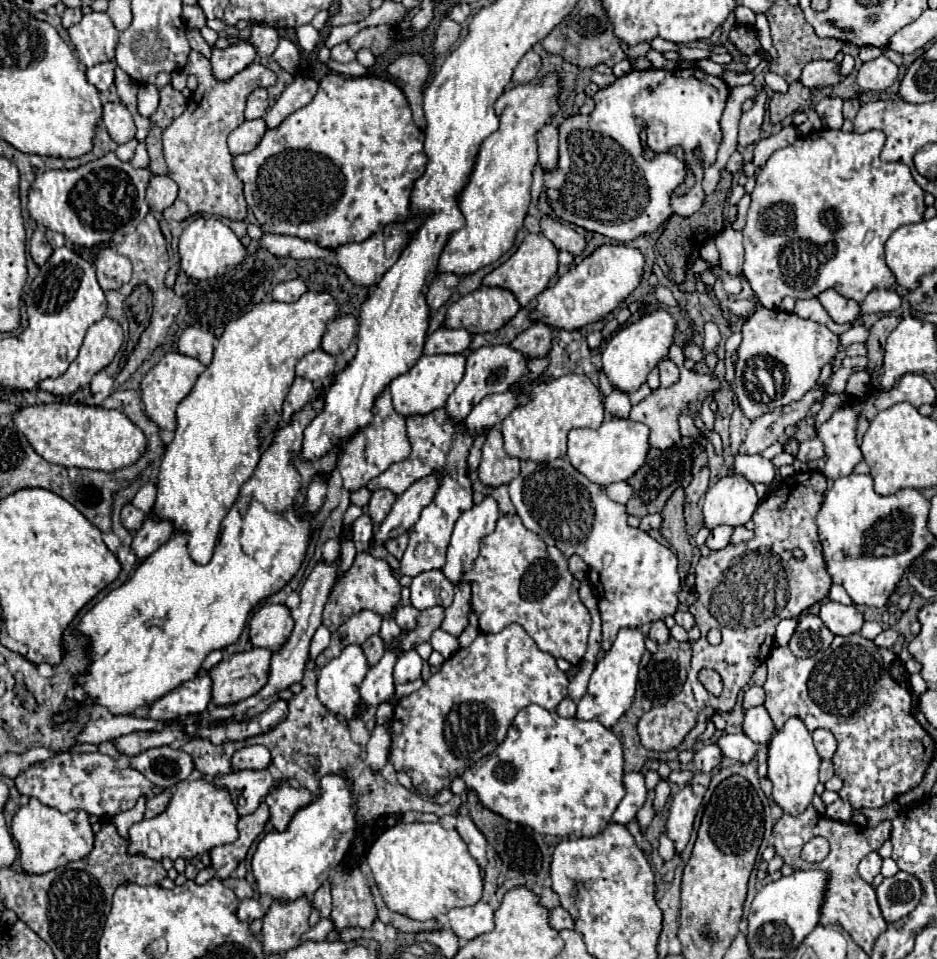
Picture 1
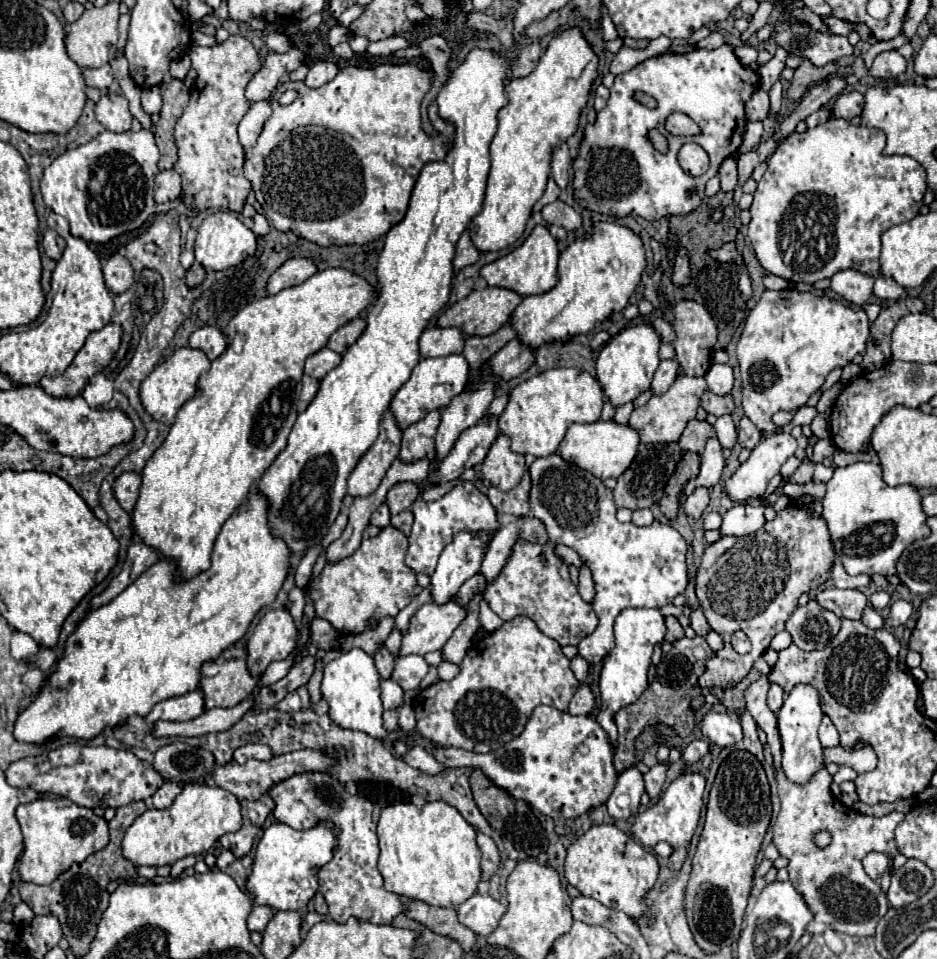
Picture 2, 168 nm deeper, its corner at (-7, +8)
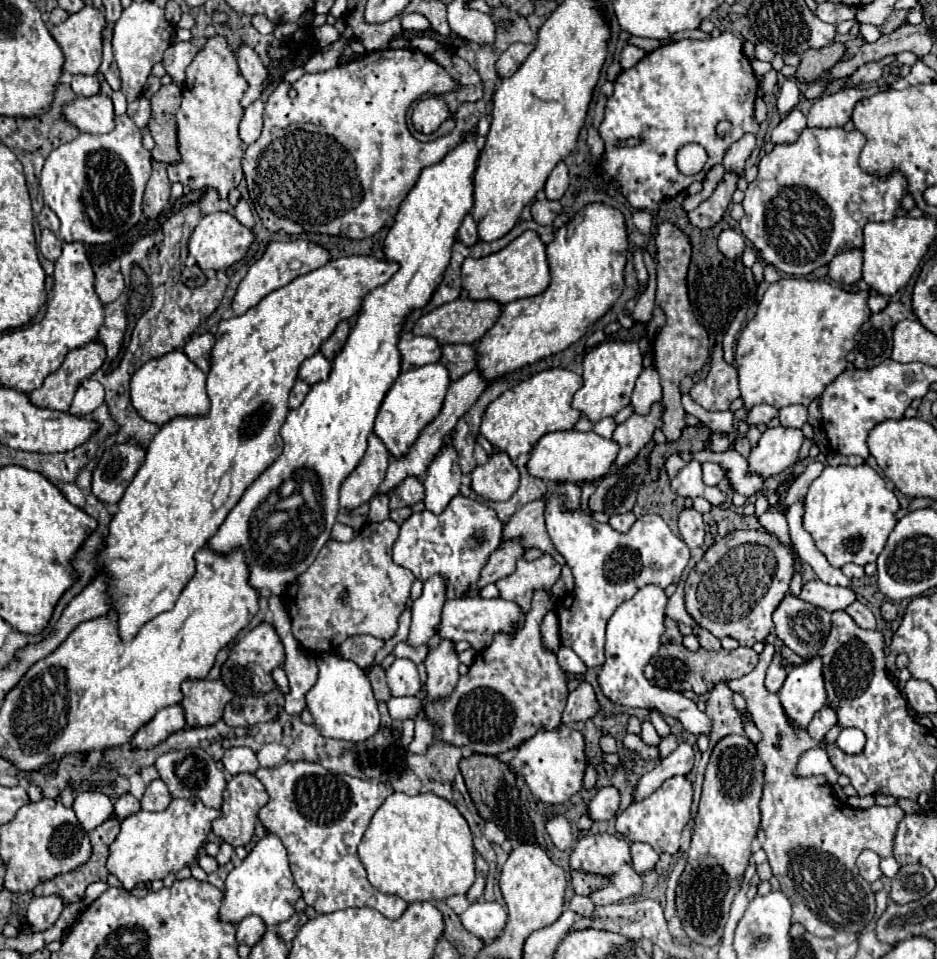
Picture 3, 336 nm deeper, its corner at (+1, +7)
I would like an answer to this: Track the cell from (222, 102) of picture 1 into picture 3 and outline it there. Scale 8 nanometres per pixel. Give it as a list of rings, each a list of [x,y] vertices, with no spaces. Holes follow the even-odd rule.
[[[210,37],[206,47],[196,53],[194,61],[186,69],[186,81],[182,85],[182,105],[176,113],[178,151],[180,159],[168,165],[168,177],[172,183],[188,185],[190,189],[214,189],[220,199],[228,199],[228,193],[242,181],[240,159],[246,145],[238,137],[238,123],[242,119],[242,93],[248,83],[236,69],[236,53],[226,37]]]

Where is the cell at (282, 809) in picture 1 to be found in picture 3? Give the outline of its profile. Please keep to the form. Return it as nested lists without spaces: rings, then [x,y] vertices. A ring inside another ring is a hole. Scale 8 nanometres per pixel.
[[[310,761],[284,763],[272,769],[260,767],[254,775],[262,781],[262,785],[266,787],[270,795],[270,801],[260,809],[258,817],[264,823],[266,831],[276,833],[282,839],[290,857],[290,869],[292,869],[294,881],[302,891],[302,899],[310,907],[314,907],[318,913],[324,913],[324,915],[336,913],[348,907],[372,907],[388,919],[396,919],[406,911],[408,903],[404,899],[396,895],[384,895],[378,889],[370,887],[366,869],[362,861],[358,859],[358,851],[356,851],[364,837],[364,831],[370,825],[372,815],[382,805],[386,795],[392,793],[384,783],[370,783],[350,775],[334,775],[320,763],[310,763]]]

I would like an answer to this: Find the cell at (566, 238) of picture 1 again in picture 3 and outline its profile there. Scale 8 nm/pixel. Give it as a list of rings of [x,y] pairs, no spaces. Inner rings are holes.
[[[538,199],[532,205],[532,219],[540,225],[552,225],[552,221],[562,213],[562,205],[558,201]]]

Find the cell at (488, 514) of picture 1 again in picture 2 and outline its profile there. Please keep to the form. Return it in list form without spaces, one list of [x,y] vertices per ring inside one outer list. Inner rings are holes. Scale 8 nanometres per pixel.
[[[468,532],[456,534],[456,540],[442,552],[436,572],[430,576],[434,604],[450,602],[458,588],[480,570],[488,542],[490,538],[484,532],[480,536],[468,536]]]

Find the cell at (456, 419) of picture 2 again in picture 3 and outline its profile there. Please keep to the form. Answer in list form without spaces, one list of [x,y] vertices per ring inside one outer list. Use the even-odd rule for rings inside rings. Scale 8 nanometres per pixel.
[[[450,435],[444,437],[444,445],[440,447],[440,453],[430,461],[428,473],[424,479],[424,505],[432,513],[442,513],[444,507],[450,503],[450,499],[460,489],[460,465],[456,457],[456,449],[452,449]]]

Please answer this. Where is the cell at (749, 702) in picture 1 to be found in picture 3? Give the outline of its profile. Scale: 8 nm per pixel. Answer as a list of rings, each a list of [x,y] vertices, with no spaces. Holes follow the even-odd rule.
[[[768,643],[752,673],[748,673],[740,679],[728,681],[728,687],[746,699],[746,707],[748,707],[756,727],[762,733],[762,743],[758,743],[758,757],[766,765],[766,771],[764,771],[762,801],[760,801],[760,811],[762,811],[760,843],[768,855],[768,863],[772,867],[774,877],[780,881],[782,893],[792,903],[792,921],[794,923],[804,925],[806,931],[816,935],[816,937],[834,937],[840,931],[860,933],[872,921],[876,901],[874,901],[874,893],[870,889],[870,883],[866,883],[860,877],[860,873],[856,871],[856,859],[864,849],[871,849],[880,858],[892,856],[896,825],[904,817],[904,811],[898,805],[892,805],[892,807],[874,805],[870,809],[858,811],[858,809],[844,805],[836,795],[832,795],[832,787],[826,781],[826,777],[822,777],[822,775],[796,777],[794,769],[796,769],[802,753],[806,753],[808,749],[814,749],[814,747],[824,749],[826,745],[832,745],[843,728],[837,724],[830,729],[824,741],[816,741],[816,739],[810,739],[808,733],[798,731],[790,725],[788,717],[784,715],[784,709],[778,701],[778,695],[768,693],[764,687],[764,675],[766,675],[768,665],[772,663],[774,653],[776,653],[776,647],[772,643]]]

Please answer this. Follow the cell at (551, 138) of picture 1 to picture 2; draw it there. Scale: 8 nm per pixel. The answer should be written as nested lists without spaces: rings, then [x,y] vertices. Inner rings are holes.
[[[566,144],[558,146],[552,156],[552,178],[560,188],[566,188],[566,184],[568,184],[570,164],[572,164],[572,158],[568,154],[568,146]]]

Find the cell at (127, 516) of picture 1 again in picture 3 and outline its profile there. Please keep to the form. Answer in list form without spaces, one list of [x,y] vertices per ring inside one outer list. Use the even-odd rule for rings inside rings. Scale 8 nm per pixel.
[[[134,441],[110,447],[92,477],[92,493],[102,503],[118,503],[144,461],[144,449]]]

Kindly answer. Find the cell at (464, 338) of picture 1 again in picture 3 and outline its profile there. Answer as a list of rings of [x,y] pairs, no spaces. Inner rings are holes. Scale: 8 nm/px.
[[[410,337],[400,339],[398,343],[400,355],[402,355],[402,371],[416,369],[420,365],[438,363],[442,357],[442,347],[434,337]]]

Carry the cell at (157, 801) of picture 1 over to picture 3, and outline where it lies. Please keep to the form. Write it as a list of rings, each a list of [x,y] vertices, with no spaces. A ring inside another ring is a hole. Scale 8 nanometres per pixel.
[[[156,779],[146,787],[146,793],[140,803],[144,811],[164,811],[170,801],[172,801],[172,795],[168,787],[160,779]]]

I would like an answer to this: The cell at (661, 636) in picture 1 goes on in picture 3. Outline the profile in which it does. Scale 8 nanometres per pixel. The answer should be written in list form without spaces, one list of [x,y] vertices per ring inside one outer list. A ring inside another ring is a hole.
[[[666,617],[664,625],[666,625],[666,633],[662,635],[662,643],[682,643],[682,633],[678,631],[676,621],[670,619],[670,617]]]

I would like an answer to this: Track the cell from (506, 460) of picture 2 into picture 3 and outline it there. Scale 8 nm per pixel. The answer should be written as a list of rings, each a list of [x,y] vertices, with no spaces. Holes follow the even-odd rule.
[[[496,451],[484,465],[474,467],[472,471],[472,489],[476,495],[490,501],[506,501],[518,489],[518,469],[504,451]]]

